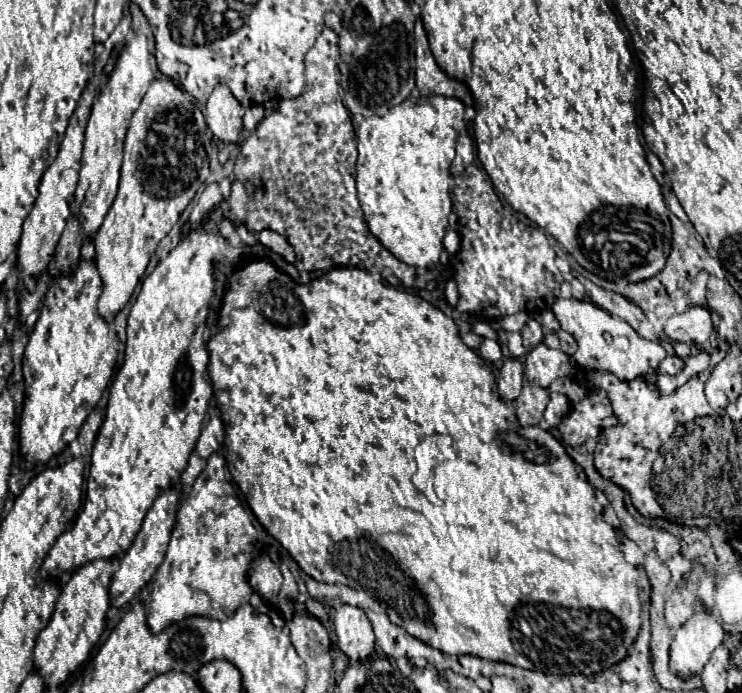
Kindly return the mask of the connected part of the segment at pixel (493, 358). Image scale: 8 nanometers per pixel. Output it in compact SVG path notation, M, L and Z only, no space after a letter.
M482 340L478 352L488 362L500 362L502 360L502 348L500 348L500 344L496 340Z

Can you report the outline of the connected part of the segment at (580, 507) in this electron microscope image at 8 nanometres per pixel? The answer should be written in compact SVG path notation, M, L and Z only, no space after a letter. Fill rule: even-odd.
M256 260L256 262L250 262L244 268L238 268L238 270L232 272L232 276L228 280L228 290L226 290L223 296L219 317L217 326L214 326L218 327L218 329L207 339L206 346L210 350L210 366L208 366L208 370L210 370L210 376L212 376L214 388L216 388L216 400L218 400L218 406L222 410L220 414L222 414L222 418L224 418L224 422L228 426L225 427L226 436L224 444L228 451L226 460L229 472L234 483L245 495L250 508L252 508L252 512L258 516L260 524L268 530L268 534L272 538L276 538L290 552L290 556L298 562L298 566L310 578L314 578L318 582L326 582L326 584L346 584L346 586L350 586L354 590L362 590L364 594L374 598L378 604L384 604L386 616L388 616L388 620L394 626L404 628L412 638L416 638L416 640L420 640L420 642L424 642L424 644L428 644L428 646L432 646L432 648L436 648L436 650L440 650L444 654L450 654L450 656L470 654L474 658L482 658L482 660L488 660L488 662L504 662L504 664L510 664L510 666L542 672L542 674L548 674L548 676L570 676L570 674L598 676L604 670L612 668L614 664L622 662L630 654L630 650L634 646L634 640L640 634L640 610L642 610L640 584L638 584L640 570L624 560L622 542L618 538L618 532L616 532L616 528L612 524L608 524L604 520L602 508L596 504L596 490L588 482L588 478L580 478L578 476L578 464L574 462L574 458L566 450L562 452L562 444L548 430L546 430L546 434L530 434L528 436L528 428L522 428L518 424L516 416L514 416L514 402L512 400L506 402L502 396L498 396L494 392L492 385L495 385L495 376L492 369L474 350L468 350L462 344L458 326L456 326L456 322L450 316L446 316L440 308L436 308L434 304L430 304L430 302L426 302L422 298L416 298L412 294L406 294L402 290L392 288L376 272L358 270L358 268L349 266L336 266L334 270L330 270L320 280L314 280L314 282L310 282L306 286L300 286L300 284L292 282L286 274L280 274L266 260ZM420 446L422 446L422 450L430 450L434 454L436 452L442 454L442 462L434 464L434 480L432 480L432 488L434 490L428 490L430 492L428 496L426 496L424 490L416 488L416 484L414 484L414 474L418 472L418 448Z

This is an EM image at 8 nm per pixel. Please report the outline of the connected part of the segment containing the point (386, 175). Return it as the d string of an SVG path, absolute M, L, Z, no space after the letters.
M408 96L392 106L384 116L368 114L356 130L358 138L358 172L356 190L368 230L400 262L414 268L432 268L444 254L442 236L448 228L450 200L450 166L456 156L458 130L464 128L464 104L446 96Z

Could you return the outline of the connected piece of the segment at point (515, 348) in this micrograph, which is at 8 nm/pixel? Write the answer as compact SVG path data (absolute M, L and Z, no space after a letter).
M512 332L508 334L508 350L512 356L516 358L522 358L526 354L526 348L522 346L522 338L520 338L520 332Z

